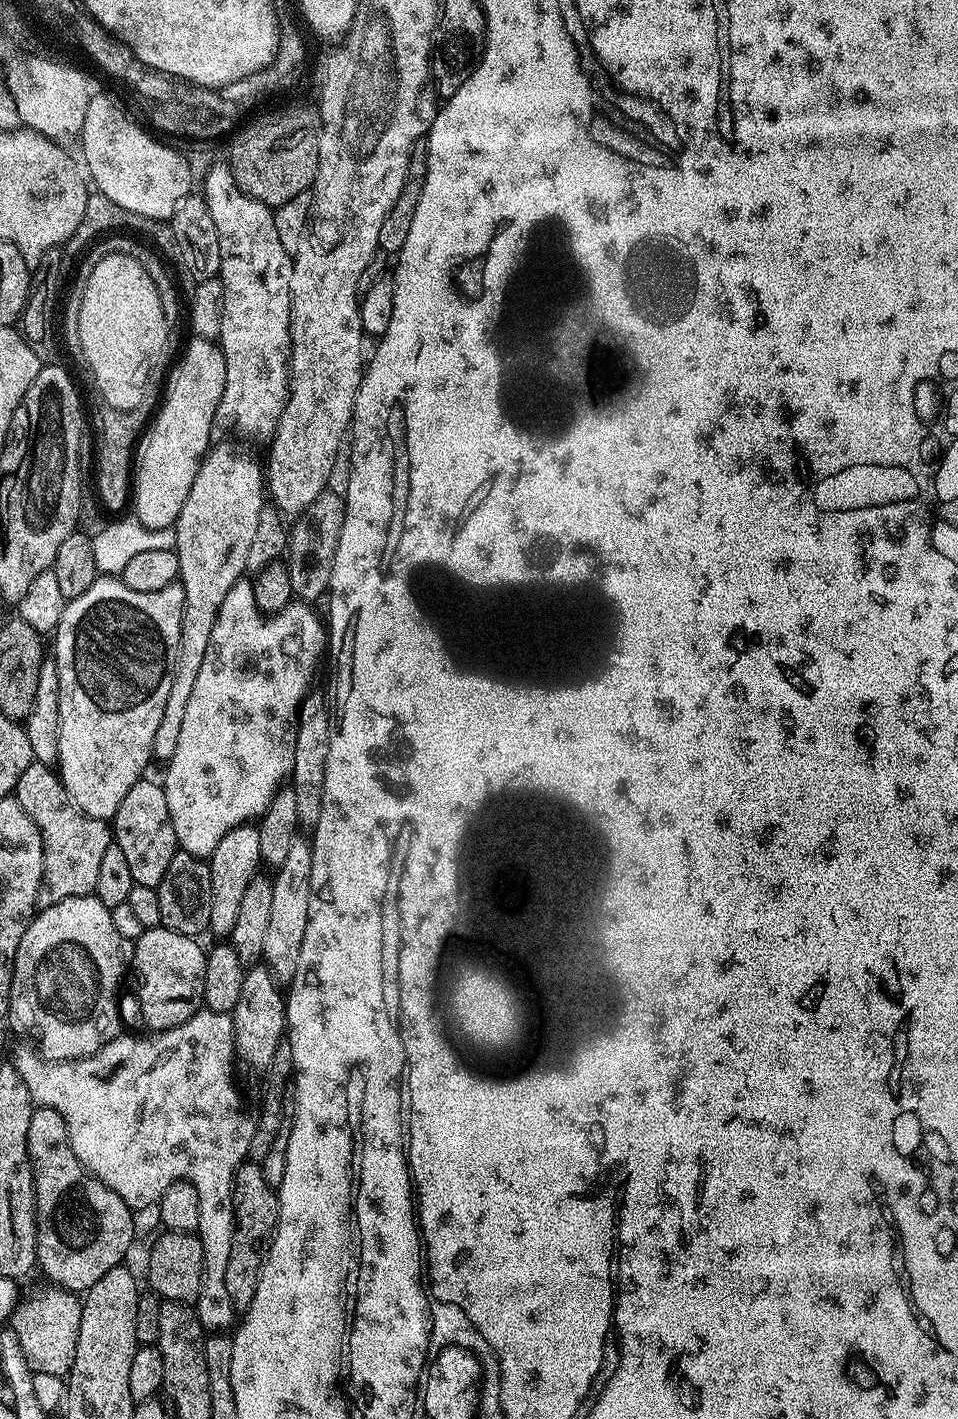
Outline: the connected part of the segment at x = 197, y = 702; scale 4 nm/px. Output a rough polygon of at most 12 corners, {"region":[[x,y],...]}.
{"region":[[222,601],[162,779],[211,857],[291,777],[325,621]]}

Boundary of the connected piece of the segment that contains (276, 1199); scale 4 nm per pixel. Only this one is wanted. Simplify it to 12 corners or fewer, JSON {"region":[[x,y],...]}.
{"region":[[259,1163],[236,1167],[226,1290],[254,1302],[280,1197]]}

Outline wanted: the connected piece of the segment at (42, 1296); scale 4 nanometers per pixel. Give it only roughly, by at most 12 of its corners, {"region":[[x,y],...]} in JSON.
{"region":[[59,1286],[10,1326],[33,1372],[67,1377],[82,1300]]}

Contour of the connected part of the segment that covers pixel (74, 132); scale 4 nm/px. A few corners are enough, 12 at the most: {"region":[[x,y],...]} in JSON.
{"region":[[31,61],[14,88],[20,124],[79,137],[90,95],[68,64]]}

